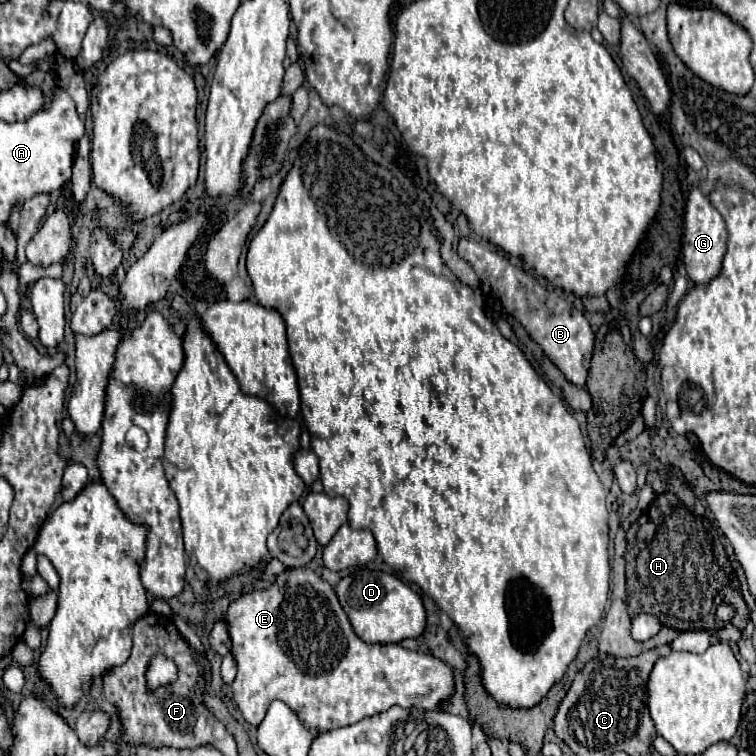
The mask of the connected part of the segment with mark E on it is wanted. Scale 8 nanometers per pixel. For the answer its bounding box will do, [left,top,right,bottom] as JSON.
[227,567,453,731]

